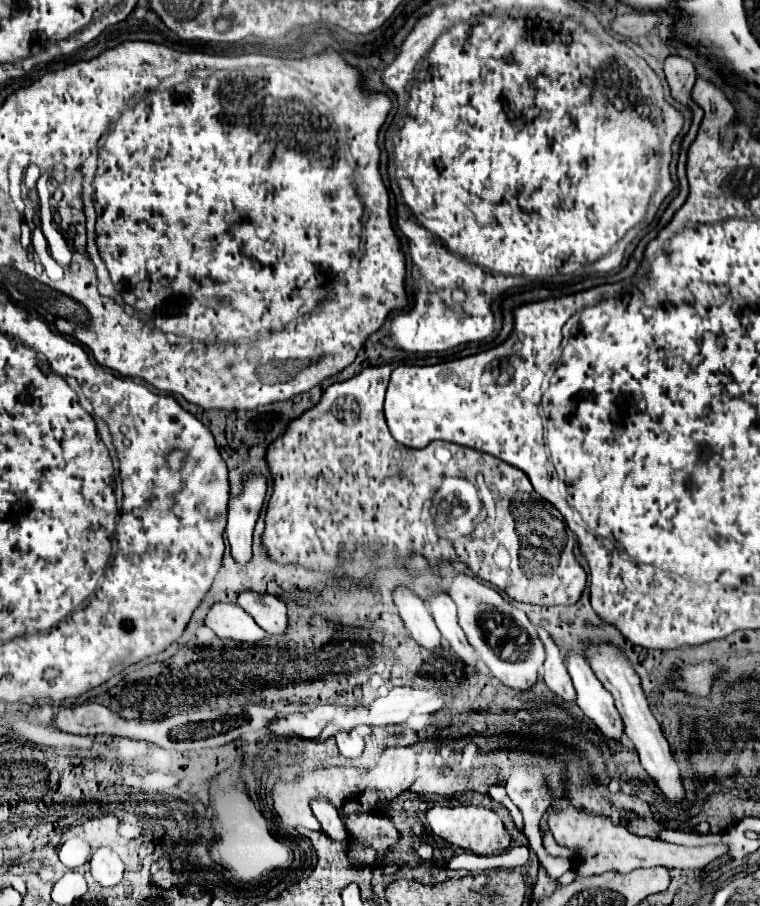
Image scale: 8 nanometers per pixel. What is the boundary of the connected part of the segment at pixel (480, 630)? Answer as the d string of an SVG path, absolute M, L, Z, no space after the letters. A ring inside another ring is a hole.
M456 575L450 585L450 597L458 607L458 621L476 653L490 669L490 673L516 693L530 691L538 681L538 671L544 663L544 645L524 611L516 609L496 589L488 587L480 579Z

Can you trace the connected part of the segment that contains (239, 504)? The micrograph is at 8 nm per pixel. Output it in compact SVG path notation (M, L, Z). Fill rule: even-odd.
M250 477L244 481L242 495L230 499L226 535L230 541L232 557L240 565L252 559L252 531L264 503L264 495L266 495L266 479Z

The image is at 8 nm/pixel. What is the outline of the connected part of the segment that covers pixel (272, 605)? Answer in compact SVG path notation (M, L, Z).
M246 591L246 593L238 595L238 605L244 607L254 617L254 621L270 635L286 633L286 629L288 629L286 603L280 601L278 597Z

